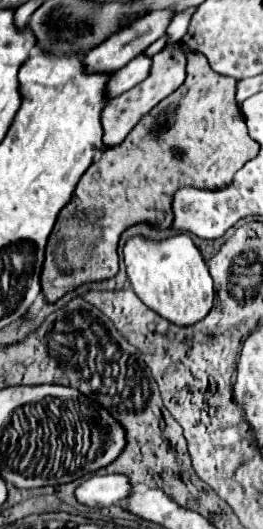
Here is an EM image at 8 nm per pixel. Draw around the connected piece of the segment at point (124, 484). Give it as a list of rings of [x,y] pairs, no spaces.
[[[109,474],[109,476],[93,476],[85,480],[77,490],[75,496],[81,504],[103,508],[121,504],[125,498],[131,496],[131,480],[123,474]]]

